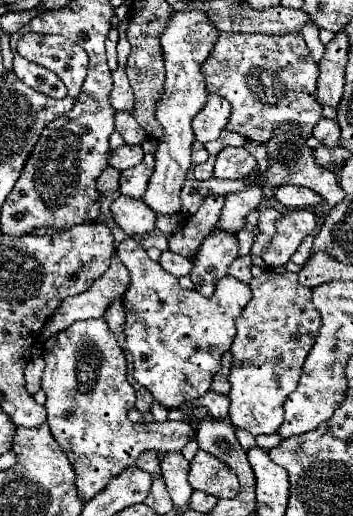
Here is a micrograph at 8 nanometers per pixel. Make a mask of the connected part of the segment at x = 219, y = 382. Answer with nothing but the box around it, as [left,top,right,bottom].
[212,352,232,396]

